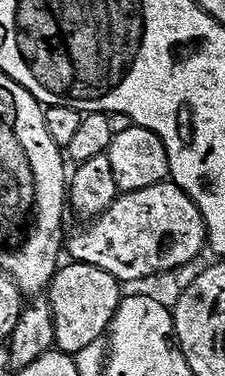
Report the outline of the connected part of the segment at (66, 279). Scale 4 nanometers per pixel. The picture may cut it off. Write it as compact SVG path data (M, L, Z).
M74 262L69 268L61 267L52 277L50 303L56 322L55 347L61 352L77 354L88 348L108 331L108 323L114 318L122 299L122 284L112 284L108 272L98 265Z

